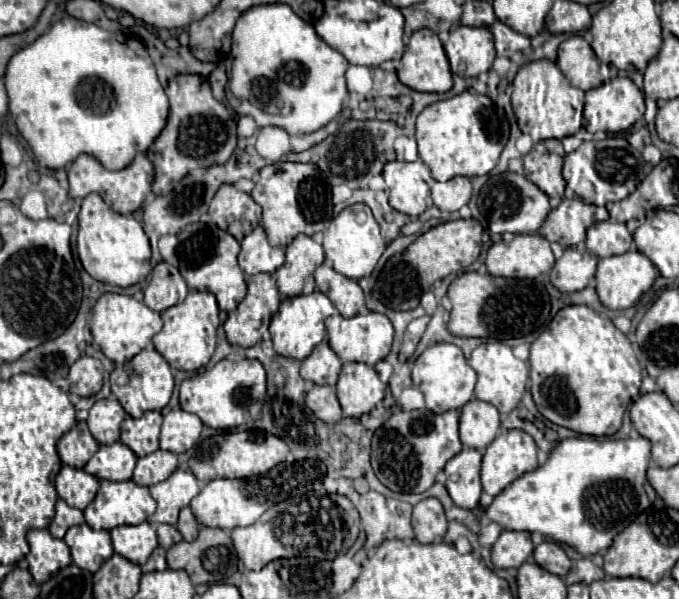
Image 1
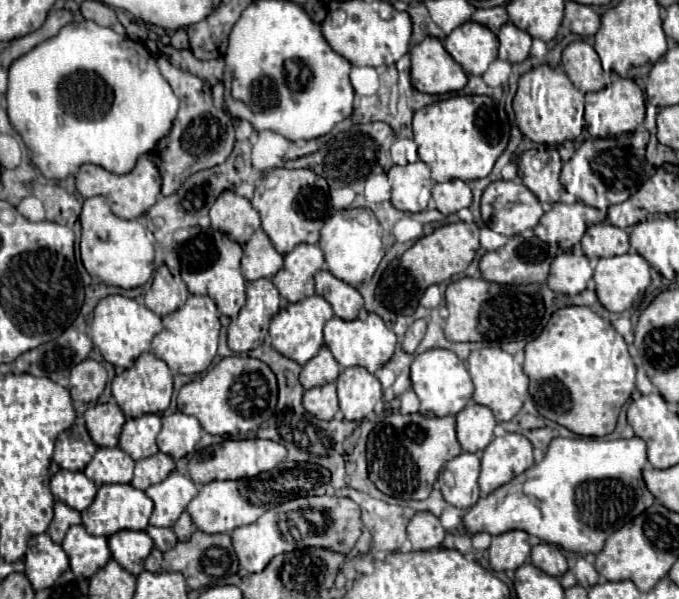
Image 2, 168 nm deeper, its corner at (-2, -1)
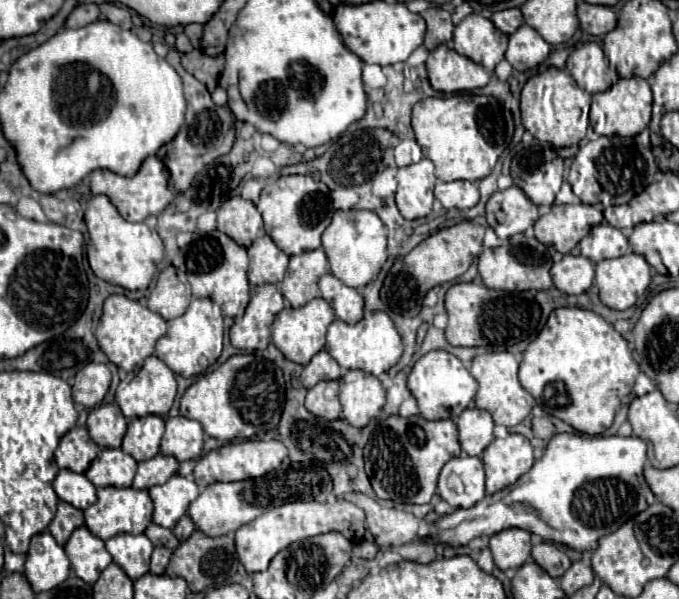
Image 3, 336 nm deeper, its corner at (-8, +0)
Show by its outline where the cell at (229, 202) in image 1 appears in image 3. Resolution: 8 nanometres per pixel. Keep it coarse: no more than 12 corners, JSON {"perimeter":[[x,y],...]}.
{"perimeter":[[231,197],[217,229],[247,249],[263,219],[251,201]]}

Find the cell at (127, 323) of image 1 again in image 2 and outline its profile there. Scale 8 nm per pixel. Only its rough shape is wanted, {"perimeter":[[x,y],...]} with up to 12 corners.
{"perimeter":[[103,298],[89,330],[109,364],[131,368],[163,330],[155,312]]}

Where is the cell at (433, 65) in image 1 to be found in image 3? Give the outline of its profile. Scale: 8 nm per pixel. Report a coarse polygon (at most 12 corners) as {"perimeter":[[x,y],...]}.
{"perimeter":[[439,45],[429,53],[431,87],[443,93],[485,87],[483,67]]}

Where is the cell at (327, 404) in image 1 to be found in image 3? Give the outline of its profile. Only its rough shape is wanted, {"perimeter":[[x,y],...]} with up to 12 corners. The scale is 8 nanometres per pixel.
{"perimeter":[[319,381],[305,407],[321,419],[341,417],[339,383]]}

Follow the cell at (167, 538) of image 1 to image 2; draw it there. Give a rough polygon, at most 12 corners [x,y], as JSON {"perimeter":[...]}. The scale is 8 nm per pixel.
{"perimeter":[[147,526],[161,552],[177,544],[171,528]]}

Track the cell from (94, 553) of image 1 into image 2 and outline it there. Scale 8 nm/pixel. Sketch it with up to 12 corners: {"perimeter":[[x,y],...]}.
{"perimeter":[[81,524],[69,528],[63,550],[71,570],[91,578],[111,558],[107,538]]}

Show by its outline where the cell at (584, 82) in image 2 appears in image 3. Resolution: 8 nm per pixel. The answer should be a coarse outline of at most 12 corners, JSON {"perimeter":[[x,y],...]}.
{"perimeter":[[597,43],[567,59],[567,71],[587,93],[609,89],[609,61]]}

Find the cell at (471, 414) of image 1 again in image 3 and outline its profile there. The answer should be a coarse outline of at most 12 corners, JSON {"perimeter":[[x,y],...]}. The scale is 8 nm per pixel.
{"perimeter":[[471,407],[459,415],[457,433],[467,455],[481,457],[493,441],[493,419]]}

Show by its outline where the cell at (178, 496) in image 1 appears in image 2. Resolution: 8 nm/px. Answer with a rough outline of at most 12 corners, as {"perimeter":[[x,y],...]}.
{"perimeter":[[173,472],[145,494],[155,502],[149,524],[171,528],[197,492]]}

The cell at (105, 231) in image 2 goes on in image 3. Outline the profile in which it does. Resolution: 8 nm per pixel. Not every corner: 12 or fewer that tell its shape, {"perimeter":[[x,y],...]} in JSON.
{"perimeter":[[105,195],[85,209],[93,273],[145,291],[163,243]]}

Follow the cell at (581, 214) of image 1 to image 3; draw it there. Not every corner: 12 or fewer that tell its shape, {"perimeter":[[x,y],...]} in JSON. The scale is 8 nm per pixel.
{"perimeter":[[553,205],[535,237],[569,253],[591,229],[589,205]]}

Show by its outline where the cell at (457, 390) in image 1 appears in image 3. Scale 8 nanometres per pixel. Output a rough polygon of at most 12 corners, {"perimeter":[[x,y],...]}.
{"perimeter":[[447,351],[423,355],[407,377],[423,419],[455,421],[477,381]]}

